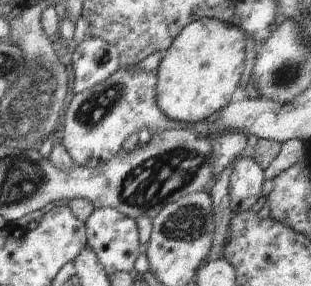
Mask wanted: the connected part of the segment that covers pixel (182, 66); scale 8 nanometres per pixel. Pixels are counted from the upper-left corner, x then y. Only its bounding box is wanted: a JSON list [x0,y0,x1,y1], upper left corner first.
[156,17,247,123]

